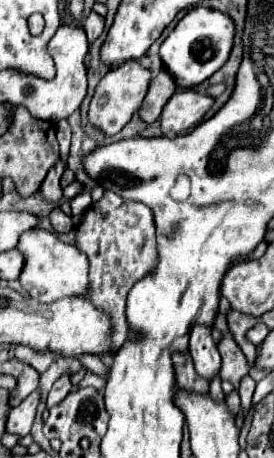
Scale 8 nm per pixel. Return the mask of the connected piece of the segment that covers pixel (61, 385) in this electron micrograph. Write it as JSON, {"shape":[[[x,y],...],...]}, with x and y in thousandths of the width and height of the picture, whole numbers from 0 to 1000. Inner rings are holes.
{"shape":[[[230,814],[186,845],[179,862],[172,862],[172,889],[193,889],[208,884],[215,876],[230,876],[230,867],[266,849],[259,841],[259,814]]]}

